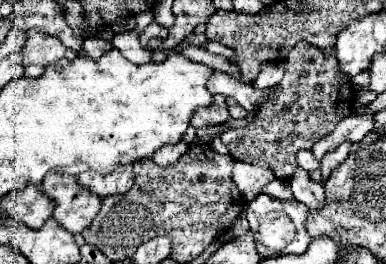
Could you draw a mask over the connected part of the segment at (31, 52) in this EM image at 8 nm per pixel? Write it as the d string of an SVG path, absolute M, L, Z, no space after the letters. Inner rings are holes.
M38 30L28 32L28 40L24 44L24 66L28 78L42 76L46 64L62 58L76 58L78 54L72 48L66 48L56 36L48 36Z

